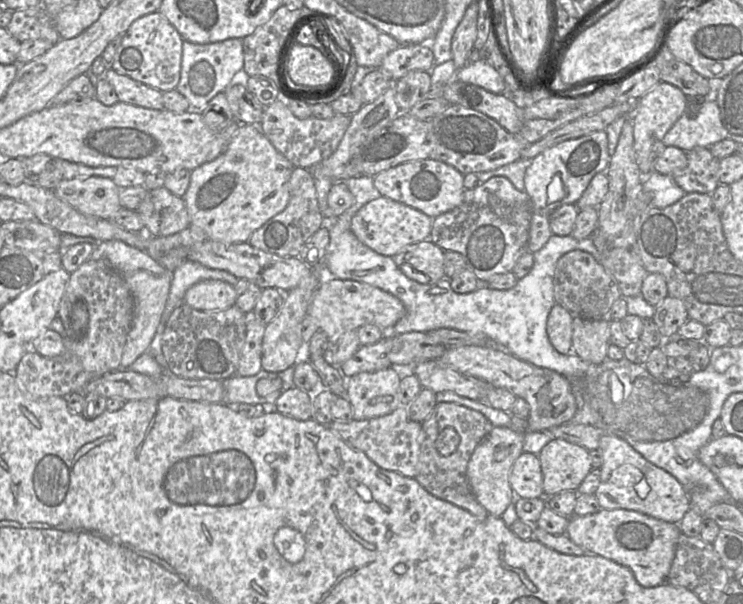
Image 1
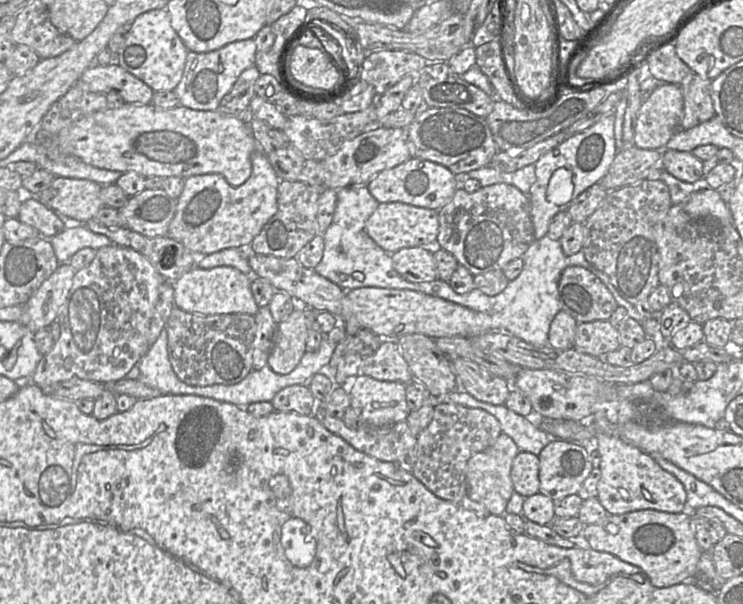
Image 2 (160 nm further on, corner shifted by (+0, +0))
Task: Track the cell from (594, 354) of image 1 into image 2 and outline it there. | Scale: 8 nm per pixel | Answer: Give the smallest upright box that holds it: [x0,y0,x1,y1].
[580,411,687,515]

